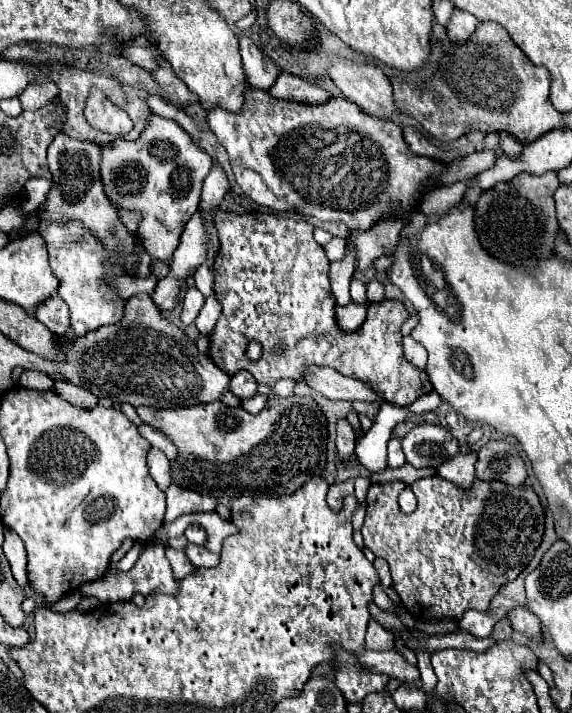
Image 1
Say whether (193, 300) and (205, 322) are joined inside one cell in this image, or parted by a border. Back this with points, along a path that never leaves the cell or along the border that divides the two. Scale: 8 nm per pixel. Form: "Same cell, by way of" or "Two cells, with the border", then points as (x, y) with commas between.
Two cells, with the border (195, 324), (196, 317), (200, 314), (200, 309), (204, 306), (205, 298)

